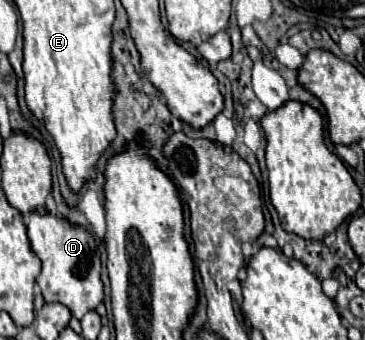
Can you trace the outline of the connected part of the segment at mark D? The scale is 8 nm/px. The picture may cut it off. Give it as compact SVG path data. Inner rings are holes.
M49 211L29 213L23 217L31 249L35 249L37 257L43 263L41 275L37 277L37 285L43 291L47 303L63 303L71 309L73 317L81 319L87 311L95 309L103 301L103 281L101 281L101 251L99 241L93 233L89 233L83 225L75 225L65 217L53 215Z

